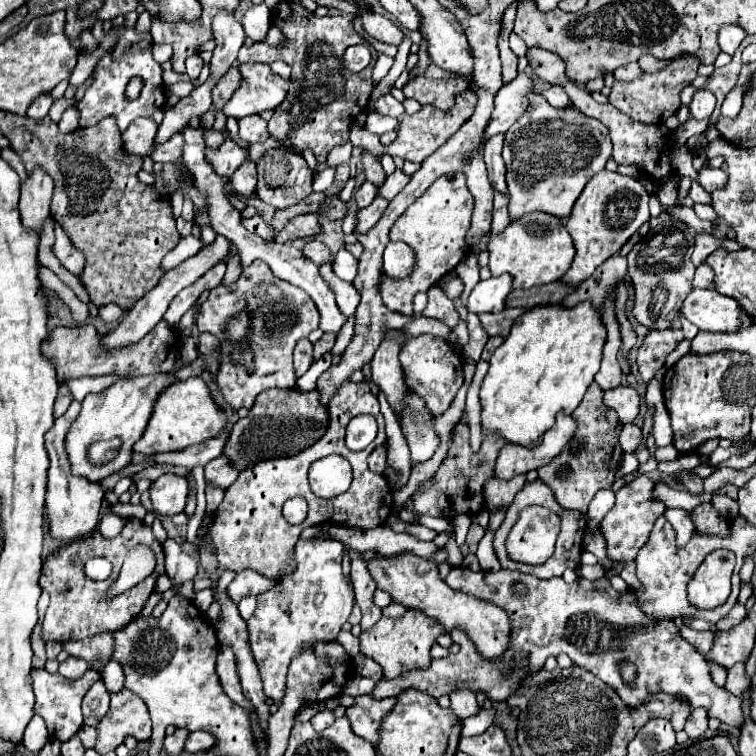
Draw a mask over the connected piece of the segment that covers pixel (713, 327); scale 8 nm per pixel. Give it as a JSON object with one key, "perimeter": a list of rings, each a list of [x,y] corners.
{"perimeter":[[[692,288],[682,304],[682,314],[704,332],[736,332],[740,306],[716,290]]]}

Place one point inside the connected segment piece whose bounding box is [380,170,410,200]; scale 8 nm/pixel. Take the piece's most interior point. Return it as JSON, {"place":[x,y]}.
{"place":[397,180]}

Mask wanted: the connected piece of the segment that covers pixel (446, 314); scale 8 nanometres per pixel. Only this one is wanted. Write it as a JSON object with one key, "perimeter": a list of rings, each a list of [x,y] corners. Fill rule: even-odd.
{"perimeter":[[[432,286],[432,288],[428,290],[428,306],[424,308],[422,314],[428,316],[428,318],[442,320],[442,322],[444,322],[446,326],[450,326],[450,328],[454,328],[454,326],[460,322],[458,312],[454,310],[452,300],[450,300],[450,298],[442,292],[442,288],[438,288],[438,286]]]}

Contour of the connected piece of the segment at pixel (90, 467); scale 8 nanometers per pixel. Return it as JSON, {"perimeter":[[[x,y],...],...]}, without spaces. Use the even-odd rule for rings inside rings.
{"perimeter":[[[198,356],[190,366],[178,370],[174,376],[166,376],[166,374],[154,374],[154,376],[136,376],[132,380],[120,380],[114,386],[106,388],[104,392],[98,394],[90,394],[82,400],[82,410],[78,414],[78,418],[74,420],[74,424],[70,426],[68,434],[66,434],[66,454],[68,454],[68,462],[70,462],[70,470],[76,476],[84,476],[90,482],[100,482],[104,478],[108,478],[110,474],[122,470],[126,464],[130,464],[132,460],[132,444],[142,436],[142,430],[146,430],[146,422],[150,418],[150,410],[154,406],[154,398],[158,398],[158,394],[178,382],[178,380],[186,380],[190,376],[200,376],[202,372],[218,372],[220,366],[220,358],[222,356]],[[110,438],[120,438],[122,444],[118,448],[118,454],[114,460],[110,460],[108,464],[92,464],[88,460],[88,448],[98,442],[98,440],[110,440]]]}

